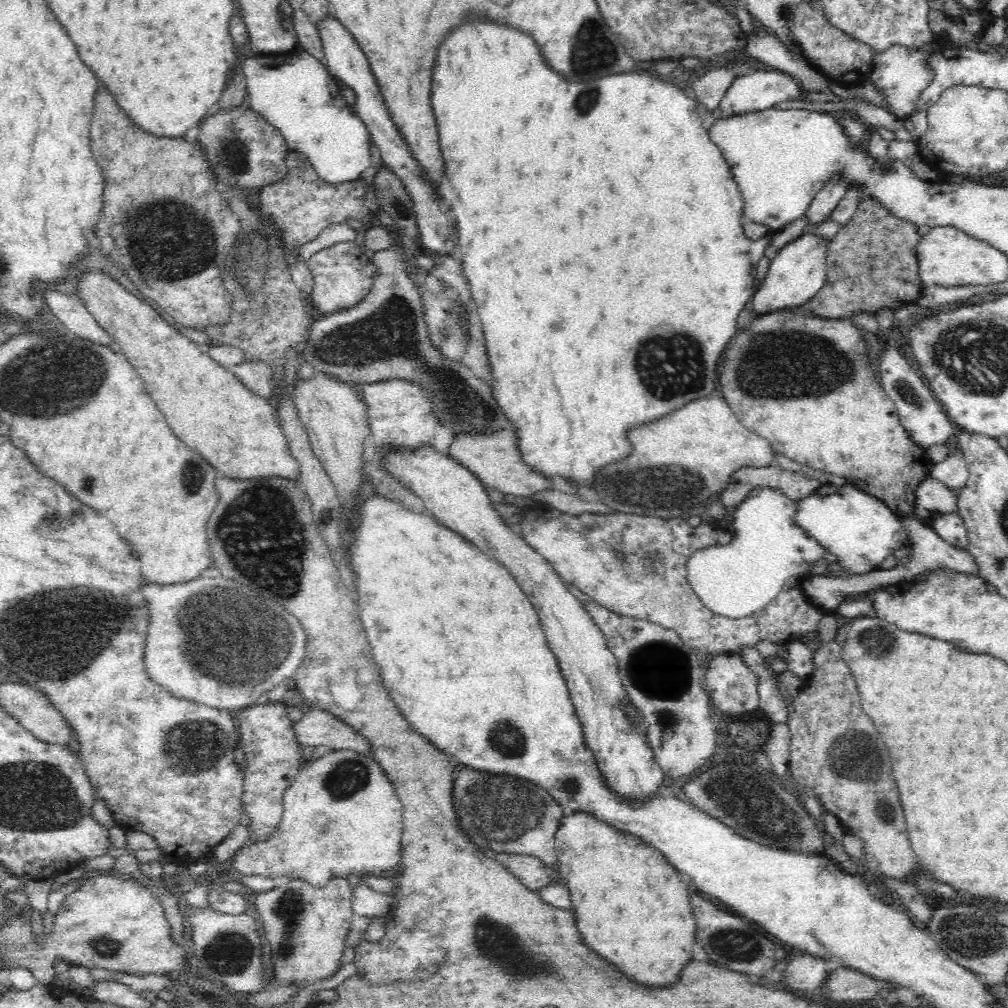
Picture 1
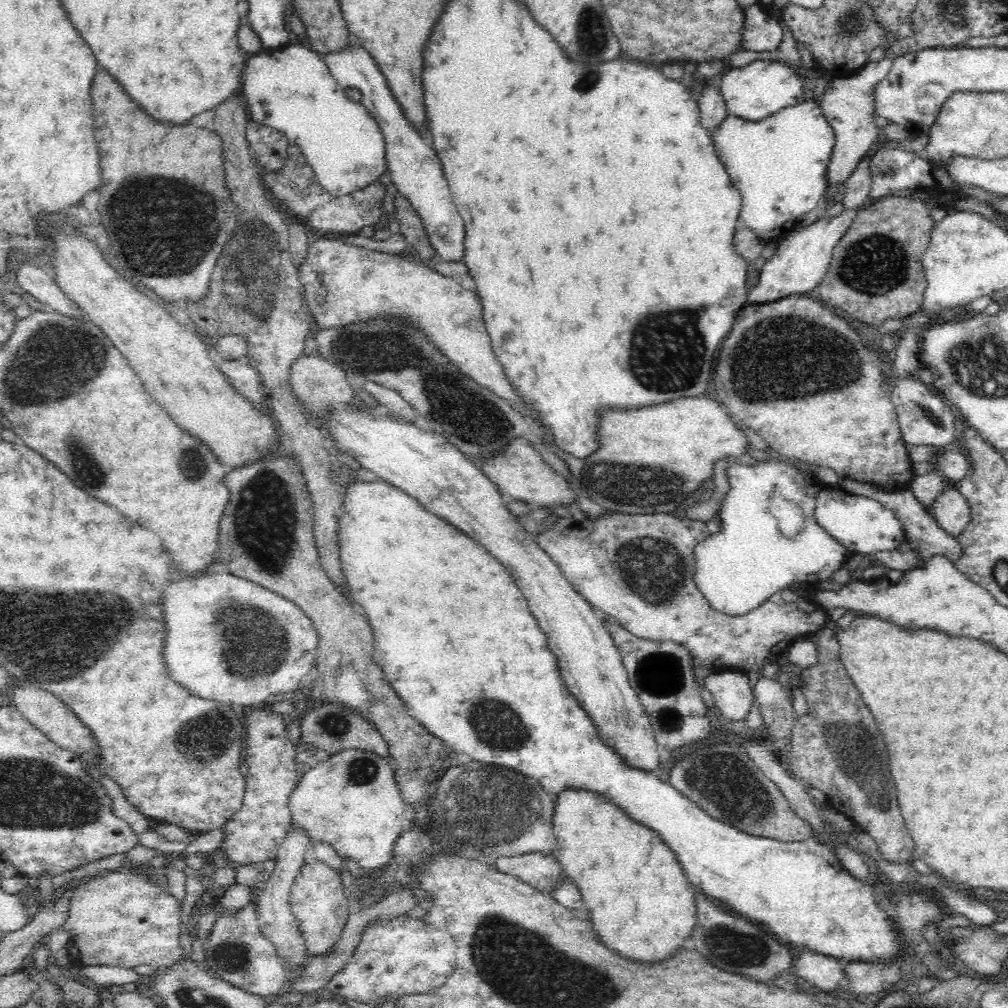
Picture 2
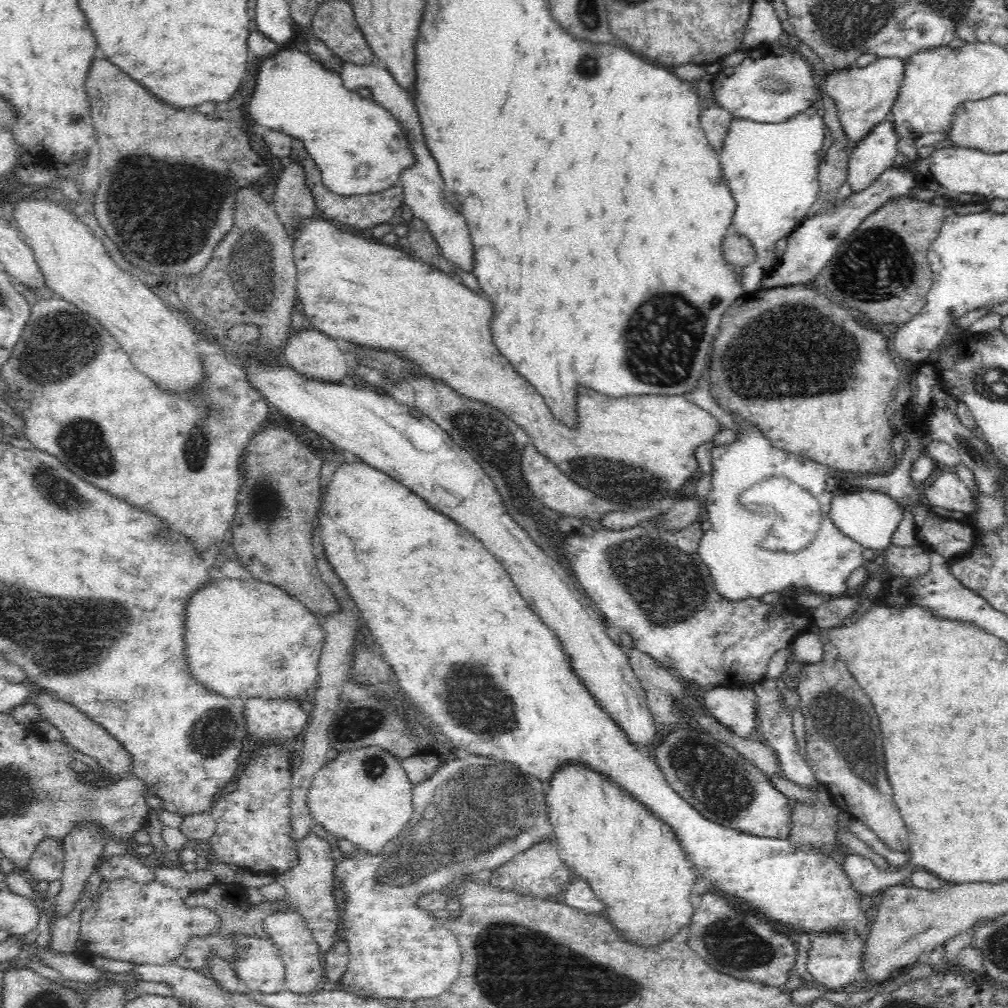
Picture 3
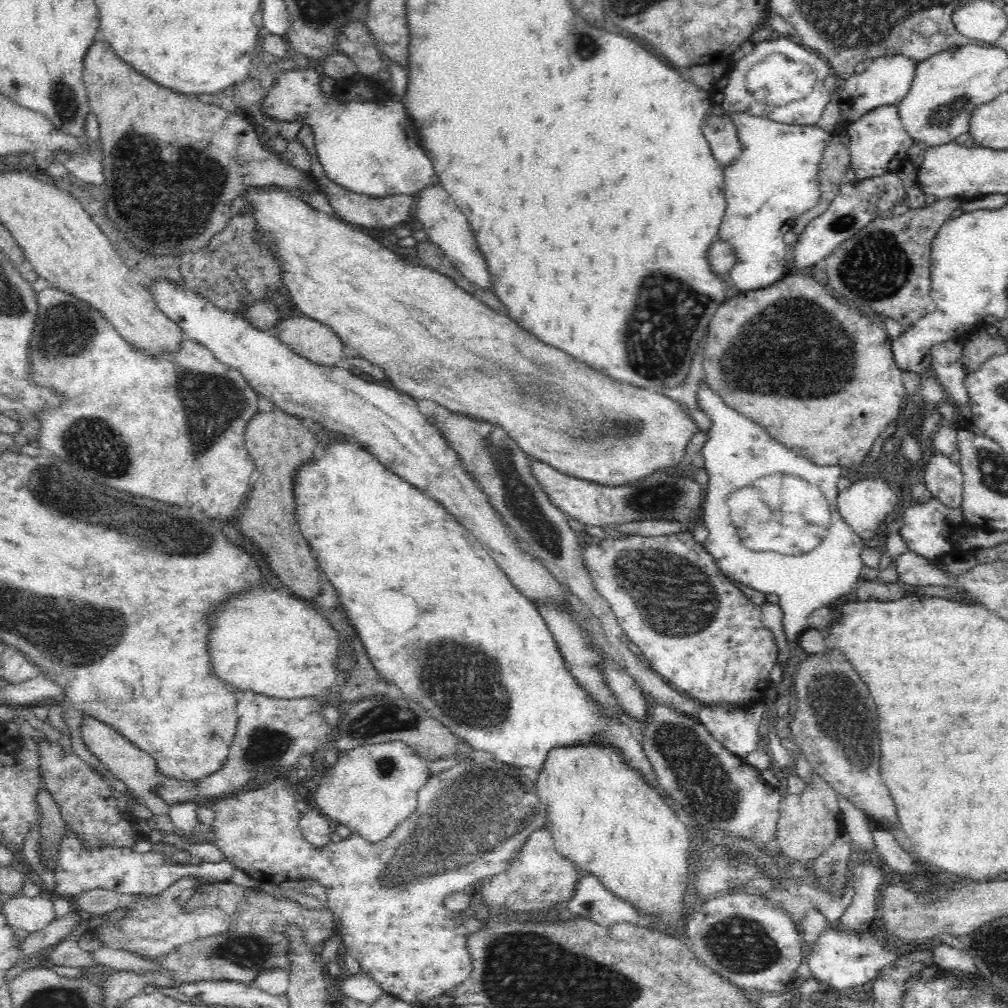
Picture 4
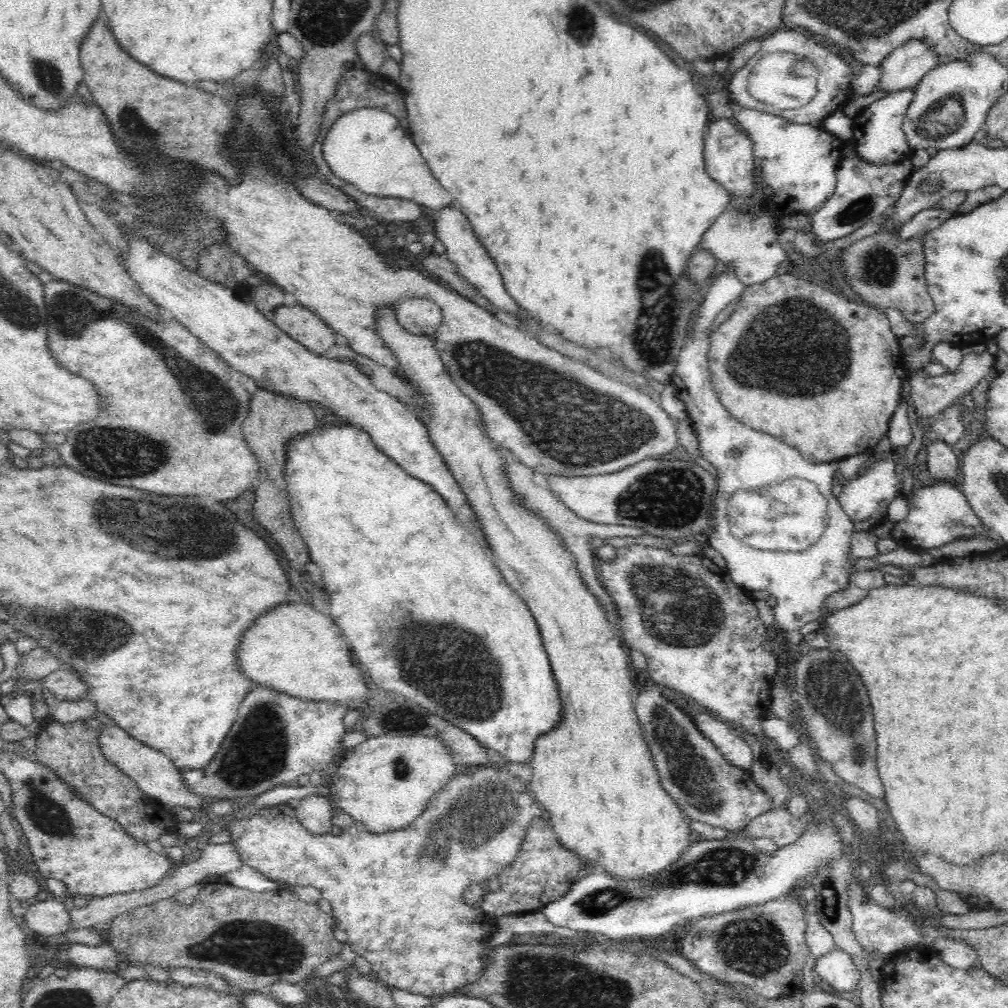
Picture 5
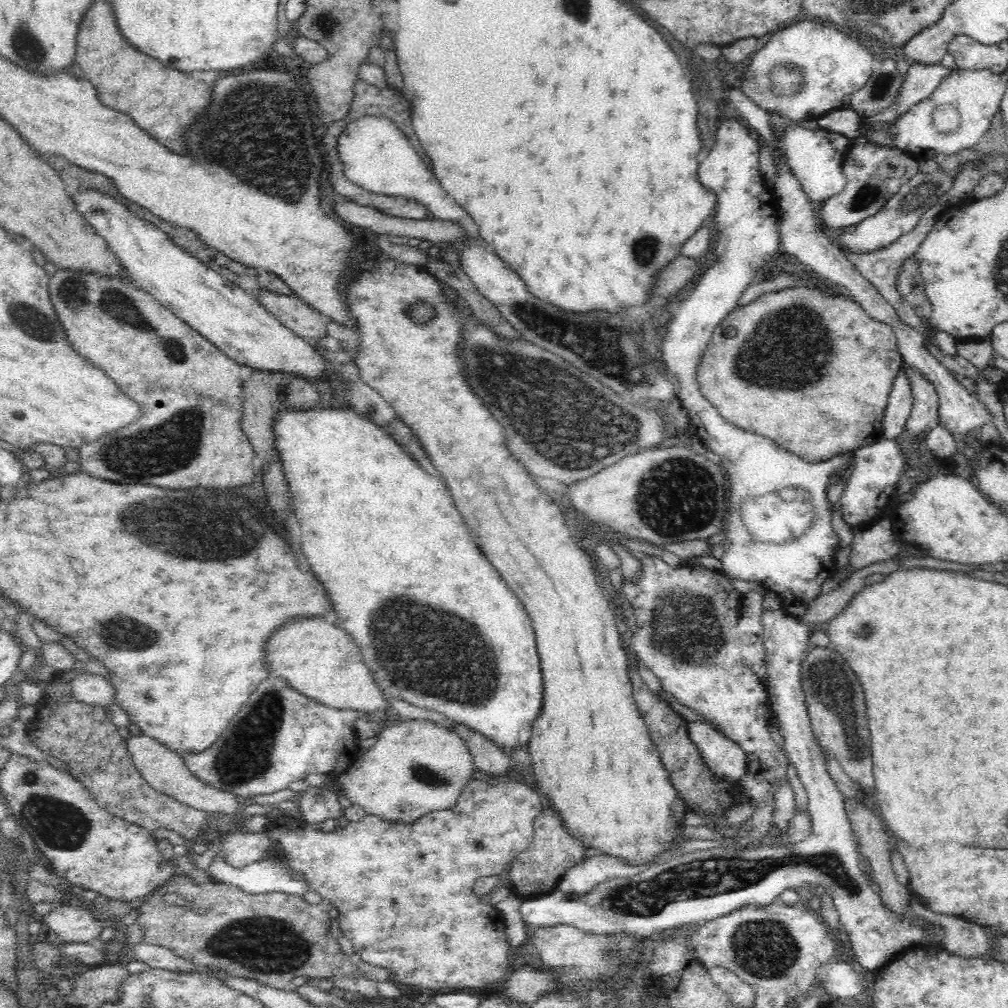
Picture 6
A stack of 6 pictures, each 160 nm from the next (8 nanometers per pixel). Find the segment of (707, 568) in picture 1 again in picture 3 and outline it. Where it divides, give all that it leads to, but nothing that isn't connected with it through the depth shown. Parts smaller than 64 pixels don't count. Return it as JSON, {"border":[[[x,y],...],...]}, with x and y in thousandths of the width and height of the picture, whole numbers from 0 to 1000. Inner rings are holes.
{"border":[[[733,414],[729,415],[733,421],[733,427],[730,429],[732,437],[705,444],[706,484],[698,494],[705,524],[697,531],[692,550],[706,568],[708,586],[722,596],[742,592],[752,594],[756,589],[776,587],[784,581],[792,581],[794,589],[837,591],[840,587],[839,575],[843,573],[843,569],[858,562],[860,558],[855,552],[858,544],[833,528],[821,511],[825,494],[830,487],[833,487],[835,478],[833,474],[829,474],[829,466],[768,443],[748,421]]]}

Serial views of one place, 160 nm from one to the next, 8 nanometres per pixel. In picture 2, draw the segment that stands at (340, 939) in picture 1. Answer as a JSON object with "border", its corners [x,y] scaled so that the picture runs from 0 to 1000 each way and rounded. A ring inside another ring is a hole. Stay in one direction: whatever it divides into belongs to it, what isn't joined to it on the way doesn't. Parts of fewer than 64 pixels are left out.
{"border":[[[318,854],[302,856],[290,879],[288,898],[291,909],[297,914],[299,928],[304,932],[307,950],[321,948],[329,942],[344,917],[348,895],[333,862]]]}

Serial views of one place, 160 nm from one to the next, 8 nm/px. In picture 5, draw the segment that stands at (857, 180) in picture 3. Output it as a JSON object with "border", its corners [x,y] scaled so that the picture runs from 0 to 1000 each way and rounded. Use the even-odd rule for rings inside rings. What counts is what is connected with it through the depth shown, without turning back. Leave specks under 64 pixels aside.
{"border":[[[907,88],[884,91],[881,95],[865,101],[847,116],[844,143],[853,157],[869,163],[895,161],[904,157],[906,149],[901,143],[896,121],[906,95]]]}

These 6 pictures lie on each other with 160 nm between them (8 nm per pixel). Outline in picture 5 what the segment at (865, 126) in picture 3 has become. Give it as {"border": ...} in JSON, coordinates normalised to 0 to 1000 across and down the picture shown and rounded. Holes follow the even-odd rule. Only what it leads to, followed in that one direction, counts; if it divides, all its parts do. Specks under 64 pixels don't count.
{"border":[[[903,39],[873,63],[875,73],[869,89],[882,92],[907,88],[920,71],[930,67],[932,56],[925,46],[913,39]]]}

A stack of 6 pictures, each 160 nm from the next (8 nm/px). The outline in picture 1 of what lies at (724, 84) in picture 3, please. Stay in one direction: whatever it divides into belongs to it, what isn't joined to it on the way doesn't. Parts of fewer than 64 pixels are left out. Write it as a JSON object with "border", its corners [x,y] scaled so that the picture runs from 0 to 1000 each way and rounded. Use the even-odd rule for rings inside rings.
{"border":[[[751,69],[744,73],[731,75],[720,90],[712,107],[706,109],[703,113],[711,119],[728,114],[757,110],[774,103],[774,101],[792,99],[796,93],[799,93],[796,85],[782,72],[772,69]]]}

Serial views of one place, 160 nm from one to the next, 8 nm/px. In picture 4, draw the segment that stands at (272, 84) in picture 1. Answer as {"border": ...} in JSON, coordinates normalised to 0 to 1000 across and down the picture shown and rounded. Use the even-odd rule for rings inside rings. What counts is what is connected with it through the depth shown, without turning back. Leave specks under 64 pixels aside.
{"border":[[[313,66],[280,70],[275,82],[260,95],[264,97],[262,111],[265,115],[278,122],[300,119],[312,127],[313,151],[327,179],[357,194],[367,193],[375,196],[399,192],[415,194],[421,191],[422,187],[437,181],[437,176],[431,179],[433,171],[429,167],[429,160],[425,159],[421,148],[415,143],[414,129],[407,123],[407,117],[399,101],[389,97],[381,97],[377,101],[351,99],[345,99],[345,102],[337,101],[330,97],[330,91],[319,92],[317,74],[319,71]]]}

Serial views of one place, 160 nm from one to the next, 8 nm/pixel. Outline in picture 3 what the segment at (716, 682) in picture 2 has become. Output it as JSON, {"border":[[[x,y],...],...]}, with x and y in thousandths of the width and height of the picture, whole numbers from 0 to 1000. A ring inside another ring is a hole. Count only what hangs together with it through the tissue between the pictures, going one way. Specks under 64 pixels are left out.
{"border":[[[712,681],[702,685],[698,694],[700,704],[730,730],[742,732],[751,724],[750,686],[747,682]]]}

